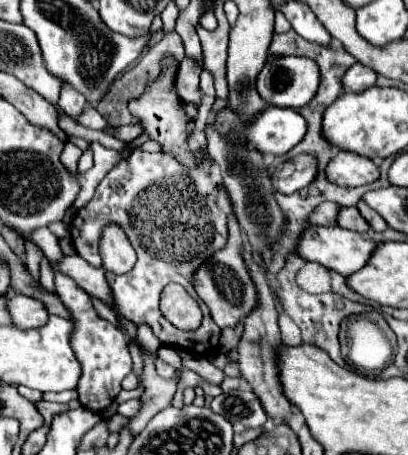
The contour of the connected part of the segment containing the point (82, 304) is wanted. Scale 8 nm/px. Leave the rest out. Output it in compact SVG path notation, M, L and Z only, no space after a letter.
M55 272L55 286L57 286L57 296L69 310L73 322L71 348L81 364L81 380L77 386L79 402L83 408L91 412L105 412L121 392L121 380L131 372L131 356L127 350L127 340L113 324L97 316L89 296L75 284L75 280Z

